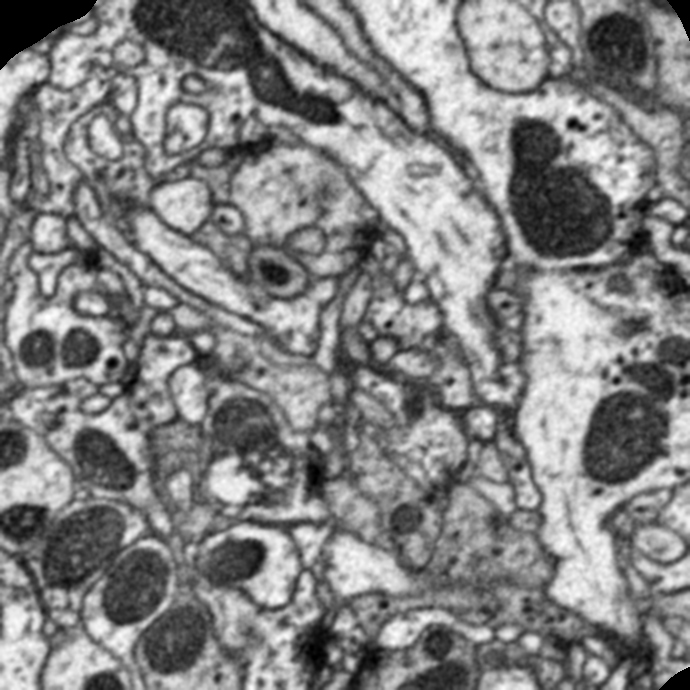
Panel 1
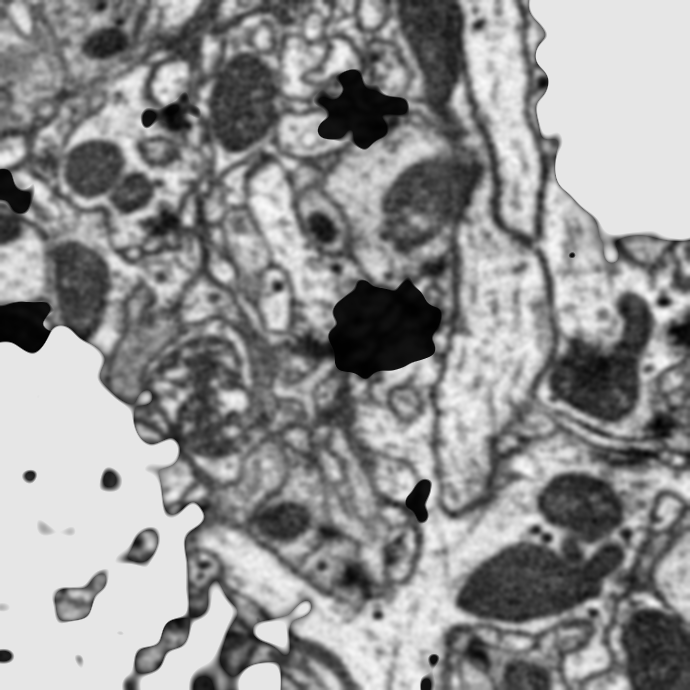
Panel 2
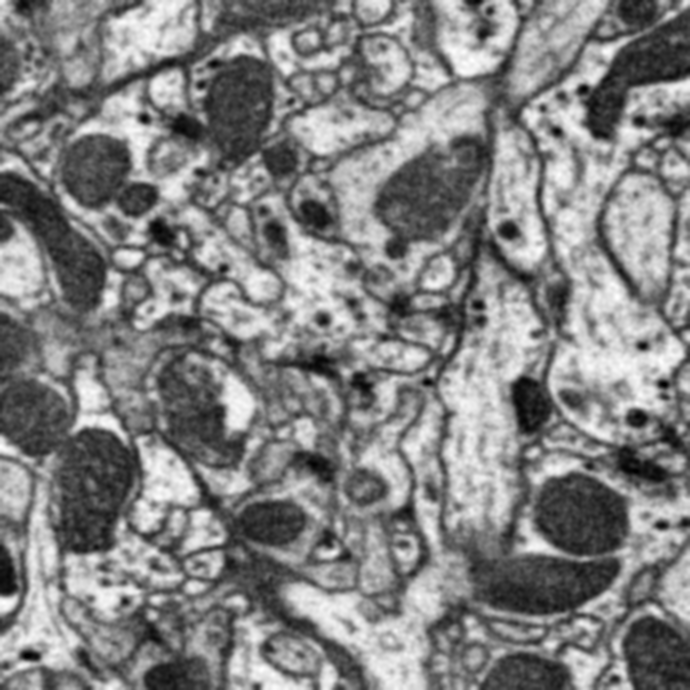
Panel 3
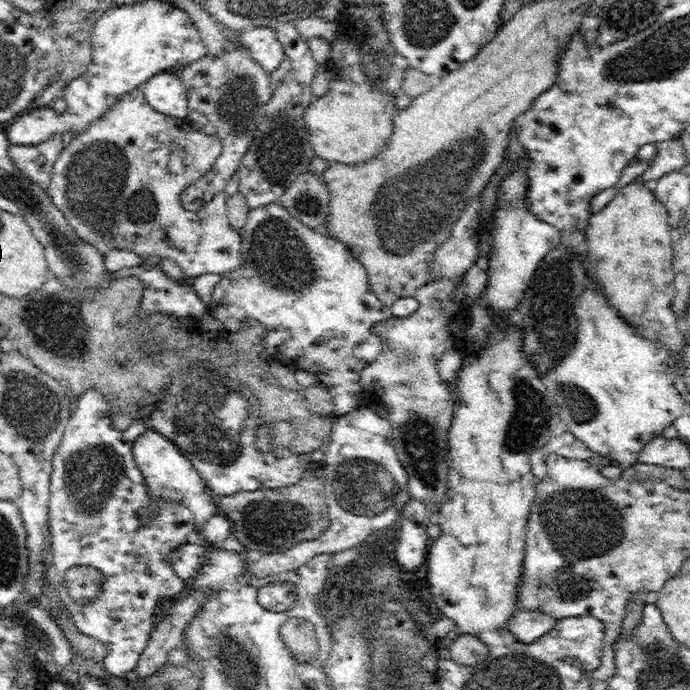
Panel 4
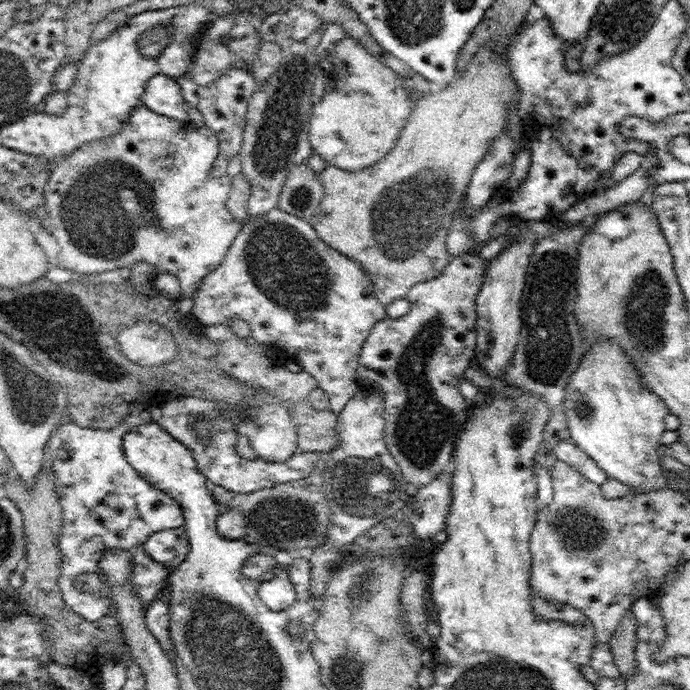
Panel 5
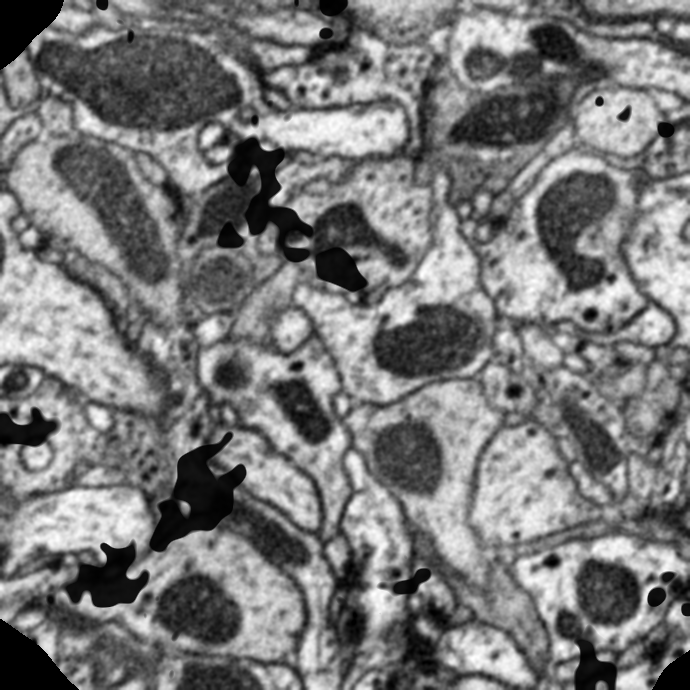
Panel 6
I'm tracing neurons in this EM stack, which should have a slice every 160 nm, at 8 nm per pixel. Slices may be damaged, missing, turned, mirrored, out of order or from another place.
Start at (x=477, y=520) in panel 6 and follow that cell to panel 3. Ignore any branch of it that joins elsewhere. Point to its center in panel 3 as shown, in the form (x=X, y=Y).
(x=342, y=122)

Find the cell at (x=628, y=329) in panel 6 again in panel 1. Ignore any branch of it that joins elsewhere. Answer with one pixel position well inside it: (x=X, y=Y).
(x=49, y=234)

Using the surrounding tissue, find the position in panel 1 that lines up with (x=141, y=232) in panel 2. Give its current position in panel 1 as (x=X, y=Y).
(x=114, y=374)

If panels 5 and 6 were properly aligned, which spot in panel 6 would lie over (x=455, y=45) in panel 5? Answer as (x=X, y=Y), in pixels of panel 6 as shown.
(x=534, y=602)

